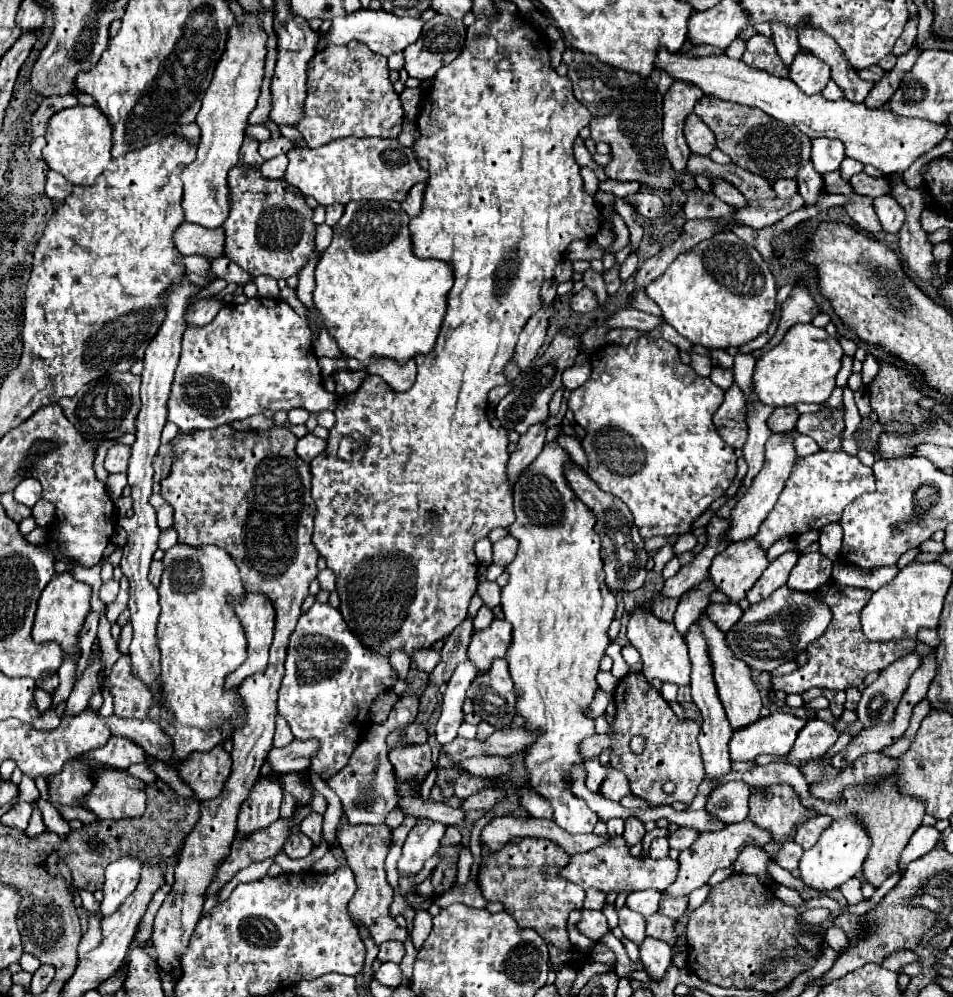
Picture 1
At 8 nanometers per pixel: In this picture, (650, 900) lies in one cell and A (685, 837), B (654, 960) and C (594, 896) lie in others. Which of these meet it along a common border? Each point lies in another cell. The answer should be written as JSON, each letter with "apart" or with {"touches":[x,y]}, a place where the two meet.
{"A":"apart","B":"apart","C":"apart"}

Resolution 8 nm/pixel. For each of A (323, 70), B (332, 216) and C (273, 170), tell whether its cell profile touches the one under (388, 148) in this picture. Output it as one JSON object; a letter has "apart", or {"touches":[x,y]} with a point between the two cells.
{"A":{"touches":[351,136]},"B":{"touches":[334,203]},"C":{"touches":[287,165]}}

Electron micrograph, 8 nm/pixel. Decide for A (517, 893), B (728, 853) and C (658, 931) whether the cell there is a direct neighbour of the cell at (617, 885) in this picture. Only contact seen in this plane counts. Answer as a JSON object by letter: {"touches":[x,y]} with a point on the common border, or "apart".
{"A":{"touches":[567,879]},"B":{"touches":[675,878]},"C":"apart"}

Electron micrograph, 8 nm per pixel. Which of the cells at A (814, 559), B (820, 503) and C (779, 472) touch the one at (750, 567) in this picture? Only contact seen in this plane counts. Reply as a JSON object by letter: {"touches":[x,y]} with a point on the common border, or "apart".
{"A":"apart","B":{"touches":[758,545]},"C":{"touches":[742,540]}}

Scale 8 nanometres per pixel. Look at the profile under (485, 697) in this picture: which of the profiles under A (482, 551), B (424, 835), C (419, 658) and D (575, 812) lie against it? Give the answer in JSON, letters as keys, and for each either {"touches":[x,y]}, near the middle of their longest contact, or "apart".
{"A":"apart","B":"apart","C":"apart","D":{"touches":[513,685]}}

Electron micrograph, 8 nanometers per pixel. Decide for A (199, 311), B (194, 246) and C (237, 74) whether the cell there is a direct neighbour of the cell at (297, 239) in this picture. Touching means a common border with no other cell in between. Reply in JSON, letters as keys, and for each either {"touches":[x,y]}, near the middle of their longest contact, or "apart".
{"A":"apart","B":{"touches":[224,239]},"C":{"touches":[228,194]}}

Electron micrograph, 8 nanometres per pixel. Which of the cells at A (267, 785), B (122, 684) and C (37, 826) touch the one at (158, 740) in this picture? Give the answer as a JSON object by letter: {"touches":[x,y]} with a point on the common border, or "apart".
{"A":"apart","B":{"touches":[129,717]},"C":"apart"}

